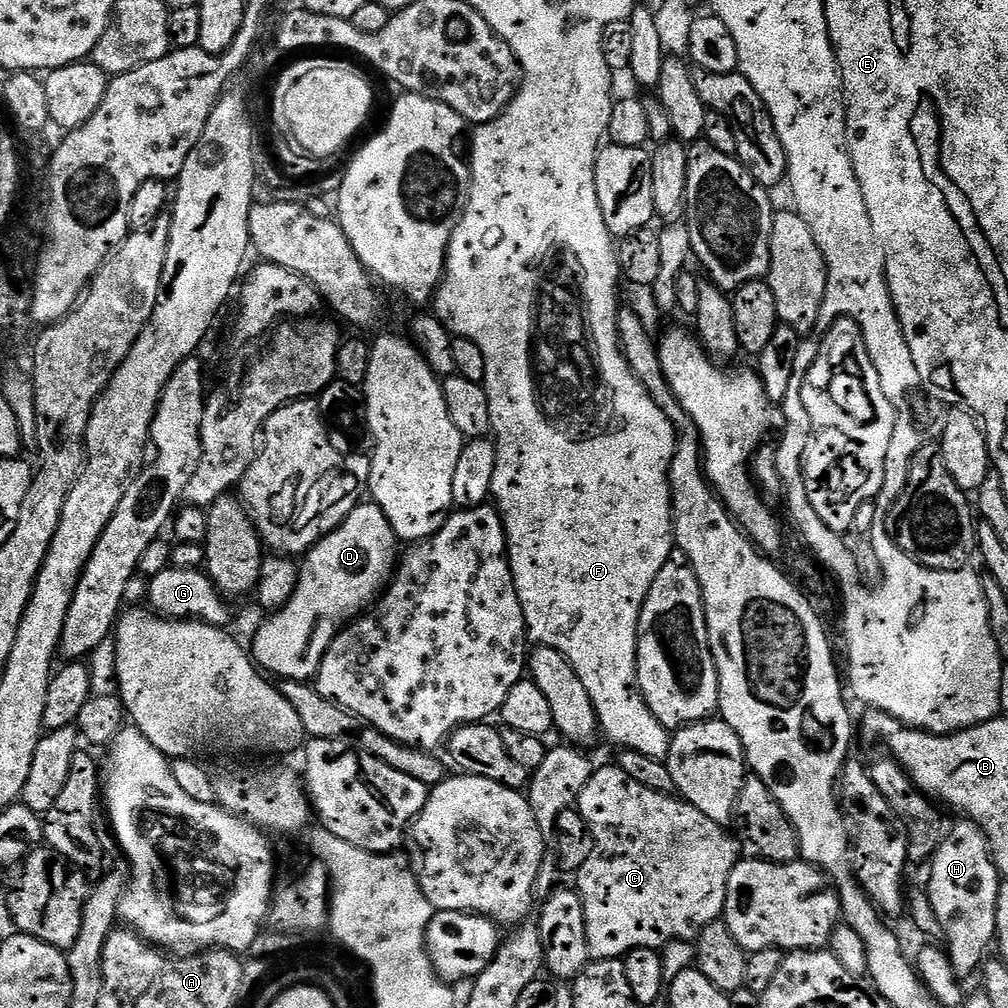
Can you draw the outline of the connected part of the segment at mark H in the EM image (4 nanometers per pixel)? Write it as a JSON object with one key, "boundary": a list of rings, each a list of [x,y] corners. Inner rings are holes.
{"boundary":[[[957,819],[946,834],[946,842],[933,854],[928,870],[926,891],[930,906],[934,906],[934,914],[938,914],[938,922],[944,927],[943,943],[948,957],[957,976],[967,978],[983,965],[989,955],[988,947],[991,949],[996,939],[996,907],[1002,877],[992,861],[984,832],[972,820]]]}

